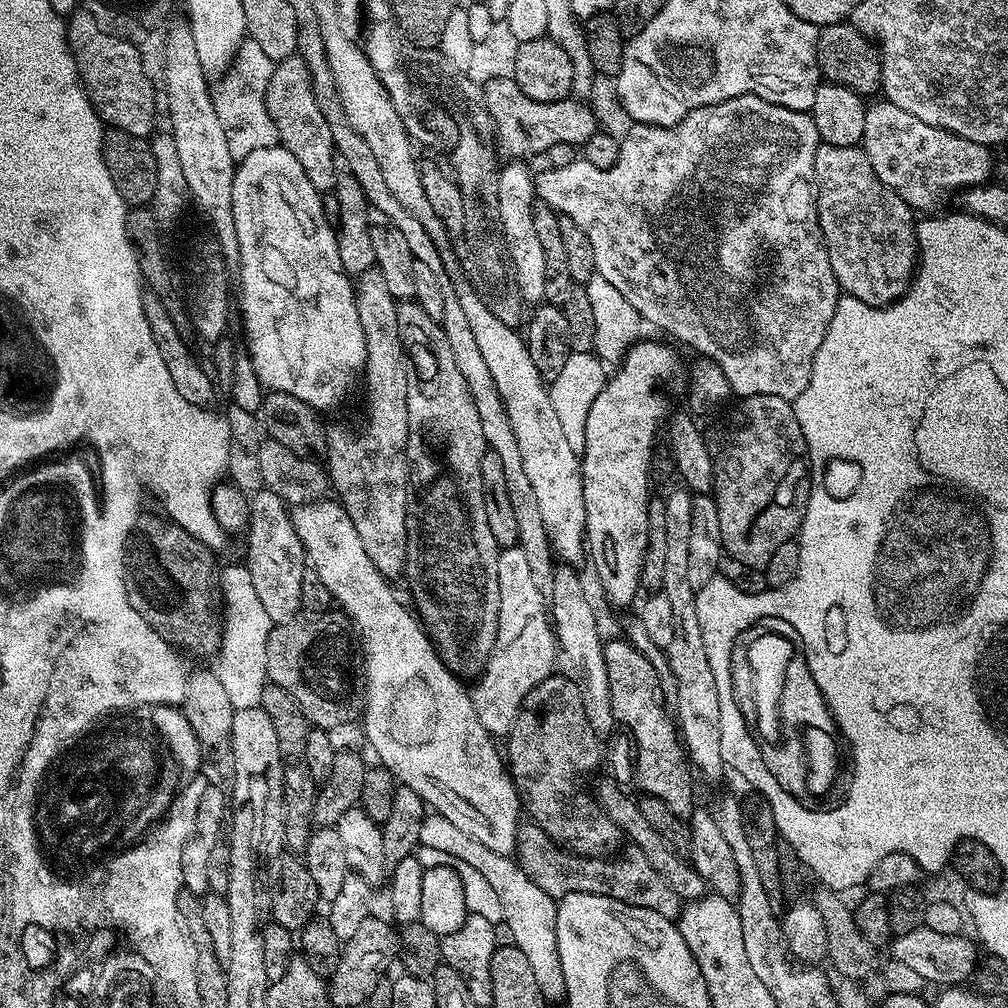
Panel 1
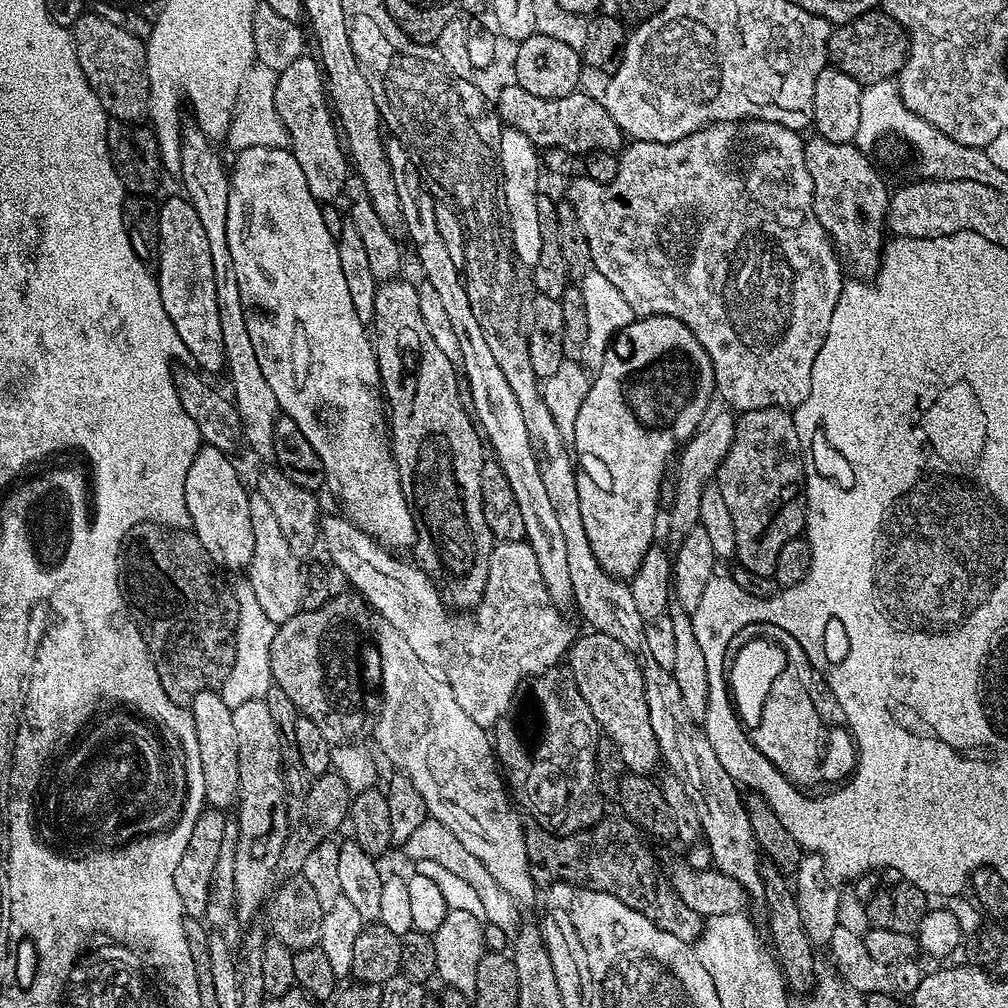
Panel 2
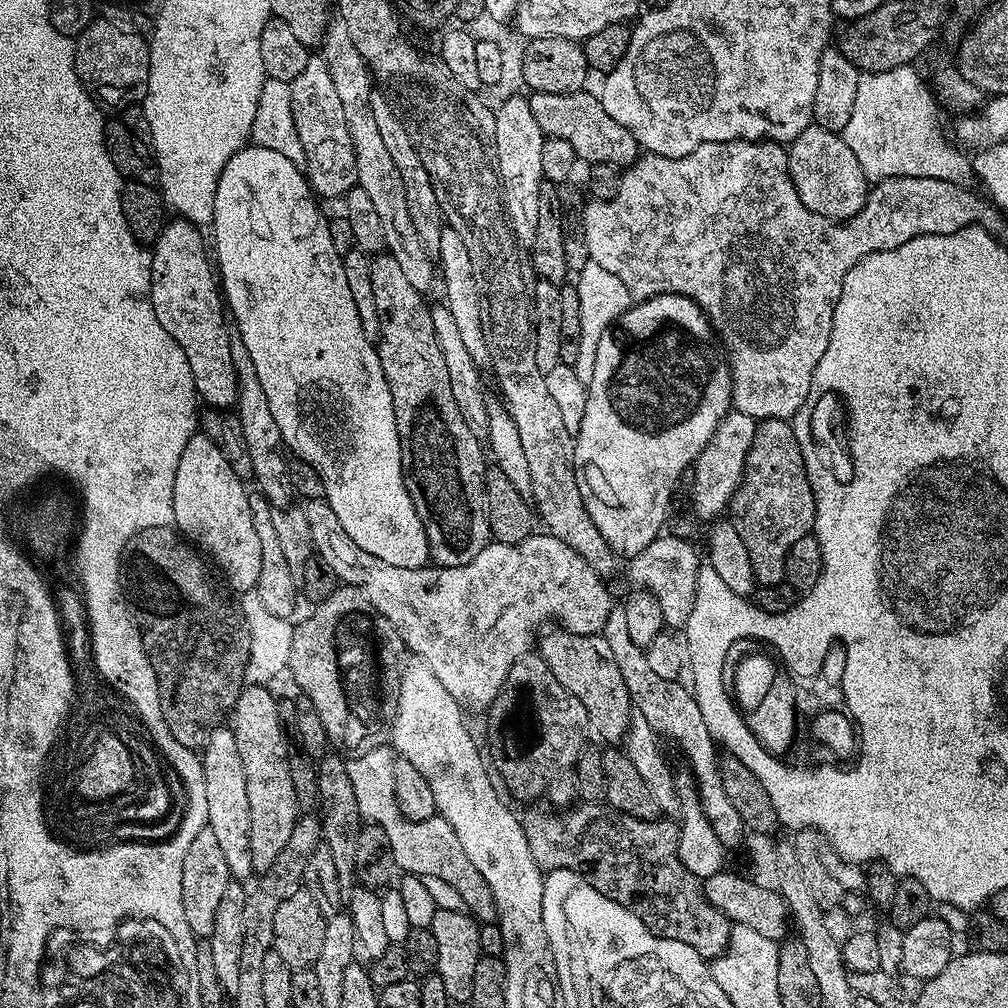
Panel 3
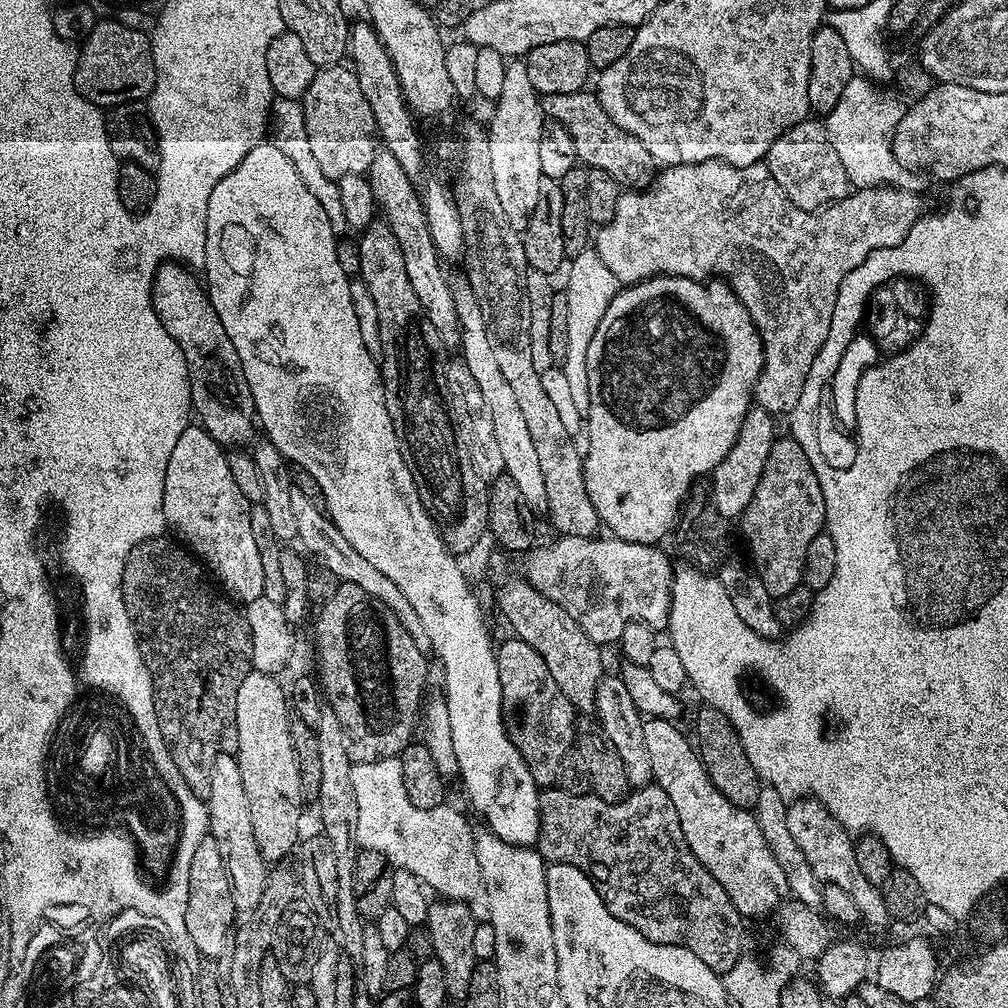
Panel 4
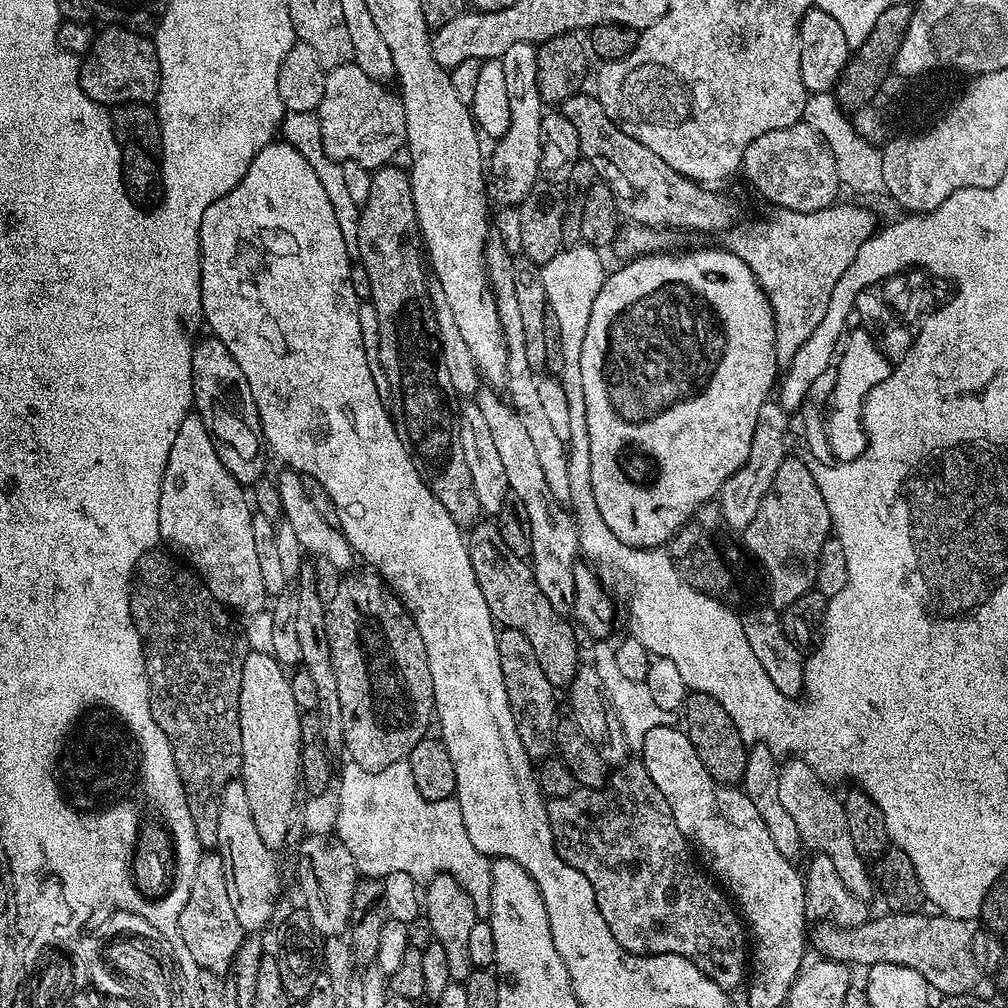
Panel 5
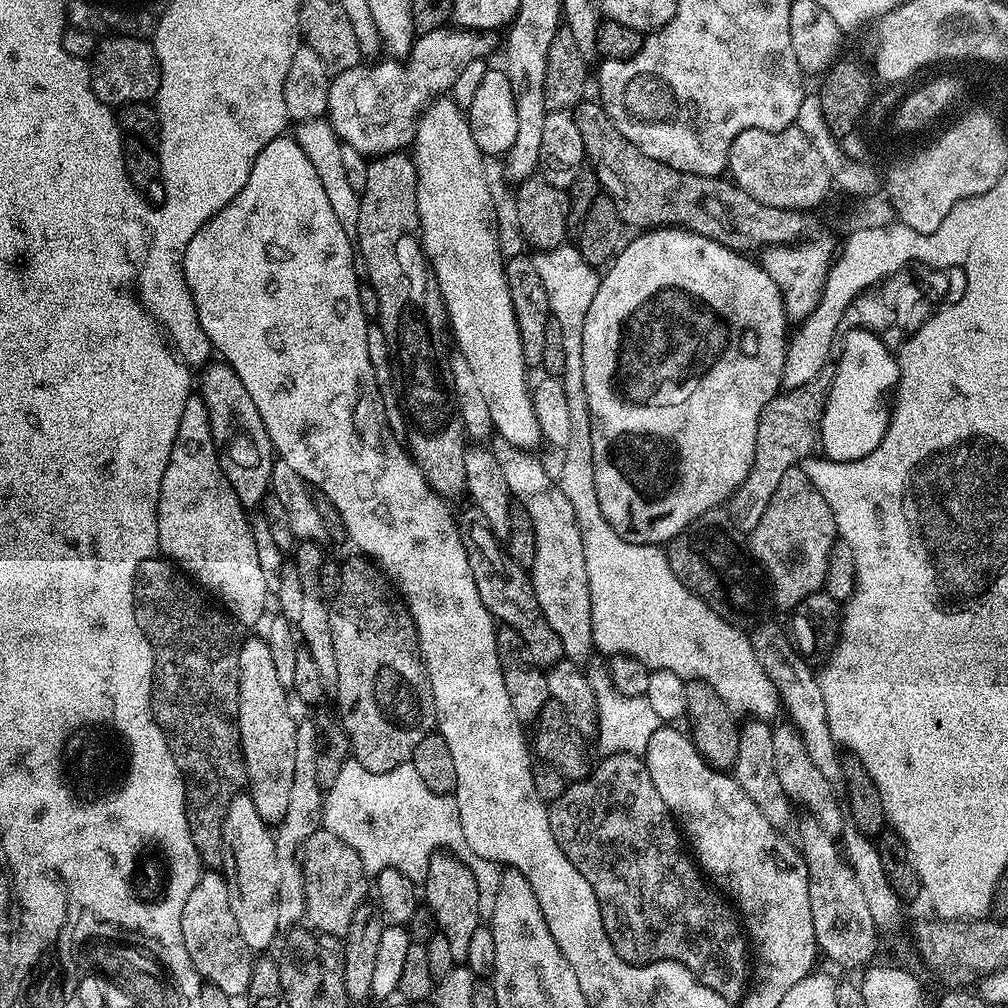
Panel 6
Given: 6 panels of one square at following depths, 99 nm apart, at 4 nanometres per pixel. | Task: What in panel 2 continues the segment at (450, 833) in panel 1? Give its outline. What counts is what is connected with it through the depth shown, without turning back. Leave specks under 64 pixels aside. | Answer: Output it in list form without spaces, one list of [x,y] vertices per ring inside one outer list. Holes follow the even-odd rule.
[[[431,818],[422,822],[422,826],[418,826],[418,830],[414,830],[414,834],[410,834],[408,841],[402,845],[402,852],[412,860],[425,860],[428,864],[436,863],[438,867],[450,872],[451,877],[470,882],[470,886],[477,891],[478,898],[486,909],[483,919],[494,926],[511,925],[512,915],[518,911],[516,900],[510,894],[506,894],[506,890],[498,884],[494,874],[490,874],[490,870],[478,858],[474,858],[474,854],[470,854],[470,850],[466,850],[466,846],[462,846],[462,842],[458,842],[458,838],[454,838],[454,834],[450,834],[450,830],[442,826],[442,822]]]

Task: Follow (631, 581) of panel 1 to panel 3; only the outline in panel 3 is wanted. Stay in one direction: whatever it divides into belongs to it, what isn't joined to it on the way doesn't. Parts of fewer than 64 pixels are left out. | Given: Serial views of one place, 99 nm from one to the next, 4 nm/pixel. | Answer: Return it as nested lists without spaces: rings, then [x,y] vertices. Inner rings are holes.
[[[662,294],[651,296],[649,300],[633,303],[617,320],[613,322],[598,338],[598,354],[594,354],[594,374],[586,385],[586,414],[582,414],[582,426],[574,433],[576,449],[574,450],[574,466],[578,490],[582,490],[582,502],[586,502],[586,514],[598,526],[602,538],[611,546],[617,557],[635,558],[650,542],[661,535],[664,519],[668,516],[668,507],[672,504],[672,495],[676,492],[676,483],[685,479],[686,473],[696,463],[698,454],[710,442],[714,430],[720,425],[720,419],[732,408],[732,372],[728,368],[728,357],[721,345],[714,339],[714,329],[708,323],[704,312],[689,296],[678,294]]]

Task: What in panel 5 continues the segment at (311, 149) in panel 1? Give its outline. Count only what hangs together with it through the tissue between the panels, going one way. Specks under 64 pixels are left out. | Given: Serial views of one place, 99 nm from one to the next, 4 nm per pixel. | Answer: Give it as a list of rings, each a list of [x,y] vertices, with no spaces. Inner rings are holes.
[[[346,63],[331,69],[324,77],[324,93],[318,109],[321,124],[322,146],[325,154],[332,160],[343,162],[353,160],[369,170],[383,168],[391,165],[396,156],[396,151],[407,145],[406,138],[406,114],[404,103],[400,101],[395,91],[388,89],[387,83],[369,78],[363,70],[358,70],[354,63]]]

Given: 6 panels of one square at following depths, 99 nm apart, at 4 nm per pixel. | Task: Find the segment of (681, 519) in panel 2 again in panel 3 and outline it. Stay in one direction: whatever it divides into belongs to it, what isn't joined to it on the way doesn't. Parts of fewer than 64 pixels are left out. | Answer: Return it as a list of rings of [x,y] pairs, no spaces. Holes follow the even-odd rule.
[[[729,410],[722,419],[720,425],[714,430],[710,442],[698,454],[696,463],[690,469],[690,480],[692,476],[692,508],[696,512],[716,512],[712,514],[724,514],[729,511],[732,496],[738,490],[738,486],[744,477],[746,466],[746,454],[750,454],[750,446],[754,442],[757,420],[750,414],[742,414],[735,410]]]

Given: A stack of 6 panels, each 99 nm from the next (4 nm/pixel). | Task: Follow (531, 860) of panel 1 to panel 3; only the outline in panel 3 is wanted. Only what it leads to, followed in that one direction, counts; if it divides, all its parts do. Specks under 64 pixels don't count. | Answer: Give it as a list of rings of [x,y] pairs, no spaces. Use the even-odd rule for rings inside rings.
[[[588,802],[583,806],[585,808],[572,806],[567,810],[525,807],[528,809],[522,812],[522,823],[526,843],[530,846],[530,854],[534,854],[534,862],[538,862],[540,871],[545,874],[554,870],[581,872],[586,882],[590,882],[590,886],[598,890],[598,894],[606,894],[606,898],[618,902],[618,906],[626,906],[626,910],[642,918],[642,922],[654,935],[670,938],[674,942],[686,942],[686,946],[694,946],[694,950],[698,950],[698,954],[709,962],[721,956],[728,948],[733,923],[726,918],[726,914],[722,914],[722,910],[714,910],[714,906],[710,906],[710,902],[704,897],[703,883],[694,874],[690,874],[686,866],[682,866],[682,858],[678,858],[679,823],[672,818],[634,818],[603,803]]]

